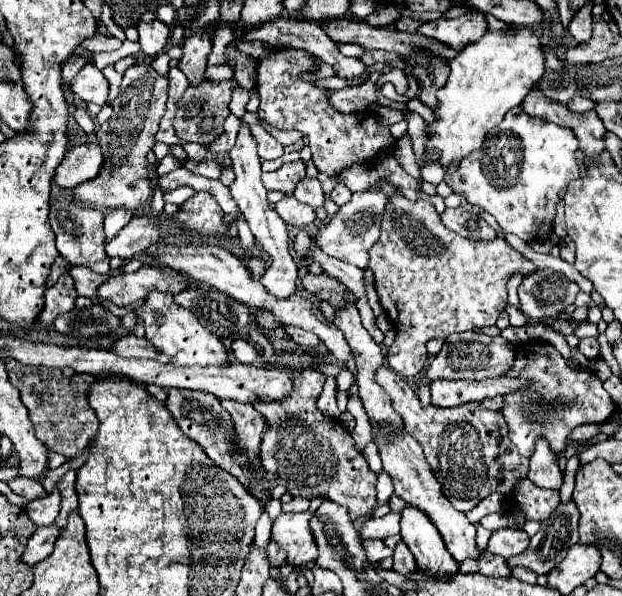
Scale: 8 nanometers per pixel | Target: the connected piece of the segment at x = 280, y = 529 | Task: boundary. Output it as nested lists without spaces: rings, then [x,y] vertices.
[[[282,513],[272,525],[272,541],[286,551],[288,565],[298,567],[316,561],[318,549],[312,539],[308,521],[312,513]]]

